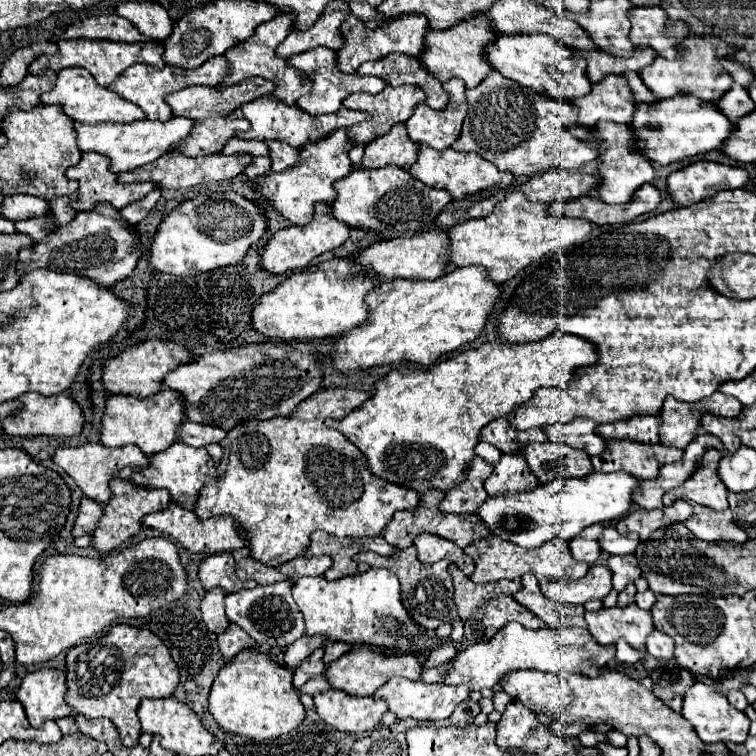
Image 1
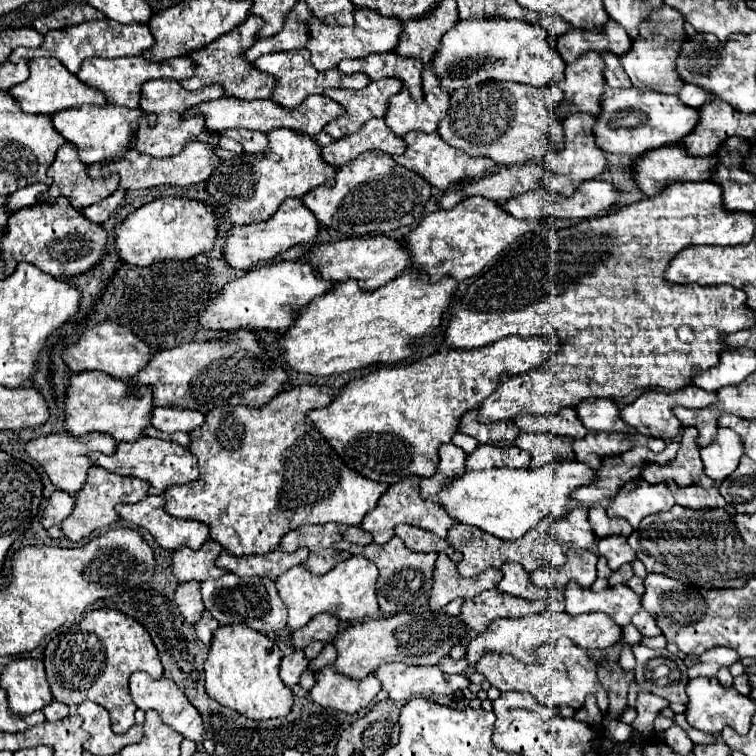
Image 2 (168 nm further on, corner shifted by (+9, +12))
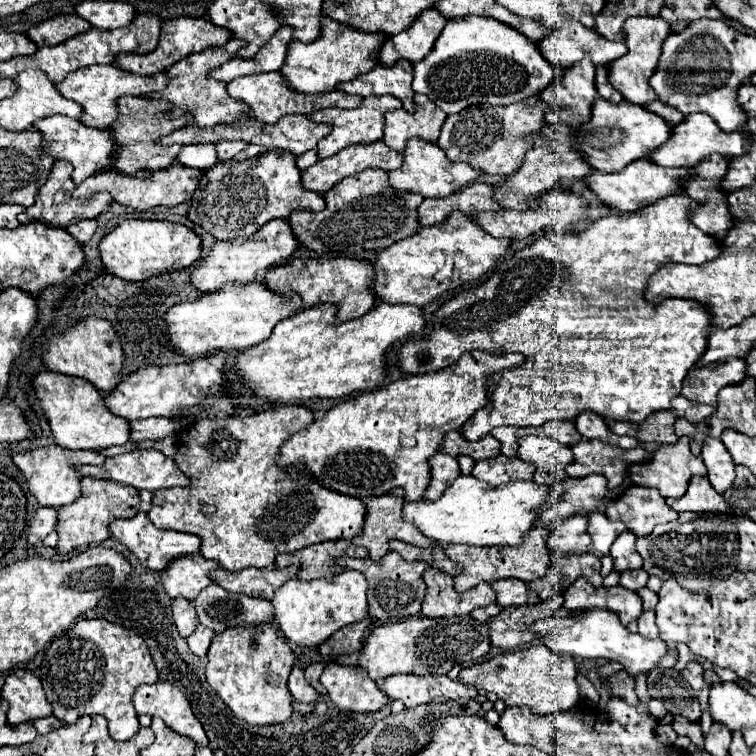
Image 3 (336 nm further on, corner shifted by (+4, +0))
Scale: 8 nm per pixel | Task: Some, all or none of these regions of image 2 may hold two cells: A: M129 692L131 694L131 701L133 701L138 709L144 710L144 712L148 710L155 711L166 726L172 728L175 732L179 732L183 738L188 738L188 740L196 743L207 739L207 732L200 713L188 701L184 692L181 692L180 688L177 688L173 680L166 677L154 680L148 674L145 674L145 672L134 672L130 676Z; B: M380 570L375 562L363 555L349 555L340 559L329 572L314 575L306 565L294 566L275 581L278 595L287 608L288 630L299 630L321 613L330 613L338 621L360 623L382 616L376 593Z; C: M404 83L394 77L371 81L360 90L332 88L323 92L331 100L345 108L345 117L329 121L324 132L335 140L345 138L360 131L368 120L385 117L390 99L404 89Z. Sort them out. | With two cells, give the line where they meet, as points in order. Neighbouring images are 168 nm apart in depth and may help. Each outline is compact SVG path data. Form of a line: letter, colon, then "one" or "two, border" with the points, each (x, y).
A: one
B: one
C: one

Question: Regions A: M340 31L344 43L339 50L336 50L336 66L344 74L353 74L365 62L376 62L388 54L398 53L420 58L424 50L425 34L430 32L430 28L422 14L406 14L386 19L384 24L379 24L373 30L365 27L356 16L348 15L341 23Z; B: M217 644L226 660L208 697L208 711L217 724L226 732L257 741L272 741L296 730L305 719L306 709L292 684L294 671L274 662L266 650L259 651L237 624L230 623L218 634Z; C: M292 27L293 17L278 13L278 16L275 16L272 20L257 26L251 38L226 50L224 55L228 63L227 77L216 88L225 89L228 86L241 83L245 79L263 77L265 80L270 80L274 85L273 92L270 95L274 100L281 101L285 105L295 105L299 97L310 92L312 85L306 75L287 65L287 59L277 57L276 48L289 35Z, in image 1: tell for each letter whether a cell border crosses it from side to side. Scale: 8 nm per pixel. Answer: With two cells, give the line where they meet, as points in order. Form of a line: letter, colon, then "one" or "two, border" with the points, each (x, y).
A: one
B: two, border (254, 646), (244, 648), (226, 661)
C: one

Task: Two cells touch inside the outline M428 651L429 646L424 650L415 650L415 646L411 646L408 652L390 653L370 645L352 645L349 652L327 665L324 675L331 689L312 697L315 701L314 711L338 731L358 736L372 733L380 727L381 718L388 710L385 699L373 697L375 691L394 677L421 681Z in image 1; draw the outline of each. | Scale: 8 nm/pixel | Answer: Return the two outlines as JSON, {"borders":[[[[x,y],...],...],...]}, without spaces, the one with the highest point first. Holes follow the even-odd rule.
{"borders":[[[[352,645],[349,652],[345,652],[338,660],[327,665],[324,675],[331,689],[345,691],[352,696],[373,697],[378,688],[394,677],[421,681],[421,672],[424,670],[425,656],[428,651],[429,646],[424,650],[415,650],[415,646],[411,646],[408,652],[390,653],[388,650],[370,647],[370,645]]],[[[329,689],[312,697],[316,713],[330,727],[355,734],[368,735],[380,727],[382,716],[388,710],[385,699],[358,697],[345,691]]]]}

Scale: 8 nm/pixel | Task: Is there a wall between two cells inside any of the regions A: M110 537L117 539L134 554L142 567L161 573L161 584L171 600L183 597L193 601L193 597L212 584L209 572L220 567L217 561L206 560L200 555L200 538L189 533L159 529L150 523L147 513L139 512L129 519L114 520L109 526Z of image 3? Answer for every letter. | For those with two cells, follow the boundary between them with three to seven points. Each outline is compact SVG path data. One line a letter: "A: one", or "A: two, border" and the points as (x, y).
A: two, border (199, 553), (178, 556), (161, 572)

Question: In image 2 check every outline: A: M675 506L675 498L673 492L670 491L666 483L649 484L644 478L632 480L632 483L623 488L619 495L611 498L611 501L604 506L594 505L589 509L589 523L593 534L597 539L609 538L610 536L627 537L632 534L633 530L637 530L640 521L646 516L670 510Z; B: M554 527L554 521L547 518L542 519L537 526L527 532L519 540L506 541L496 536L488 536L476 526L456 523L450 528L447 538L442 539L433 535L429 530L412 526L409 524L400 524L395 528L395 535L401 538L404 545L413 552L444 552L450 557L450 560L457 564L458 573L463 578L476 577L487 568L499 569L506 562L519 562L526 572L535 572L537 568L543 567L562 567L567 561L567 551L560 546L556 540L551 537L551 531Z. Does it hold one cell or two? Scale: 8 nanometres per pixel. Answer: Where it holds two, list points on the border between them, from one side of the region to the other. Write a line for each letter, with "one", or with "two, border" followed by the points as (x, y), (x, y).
A: two, border (606, 506), (606, 512), (610, 516), (619, 516), (633, 529)
B: two, border (445, 539), (462, 554), (457, 565)

